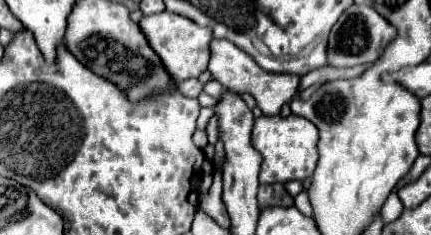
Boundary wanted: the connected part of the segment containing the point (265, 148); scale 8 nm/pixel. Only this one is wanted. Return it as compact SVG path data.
M259 116L253 126L251 142L255 150L263 156L259 182L261 184L275 184L275 182L289 182L289 180L305 180L311 178L317 166L317 126L303 116Z

